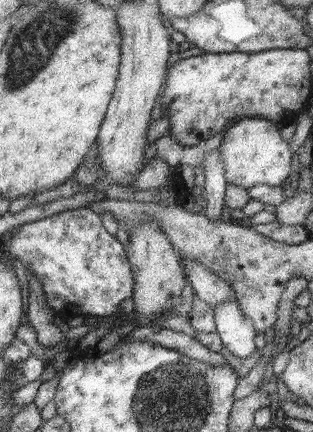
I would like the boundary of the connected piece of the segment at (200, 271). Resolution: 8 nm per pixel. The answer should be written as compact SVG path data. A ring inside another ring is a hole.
M200 262L182 264L183 271L195 295L205 301L213 309L226 300L235 298L236 291L230 283Z

